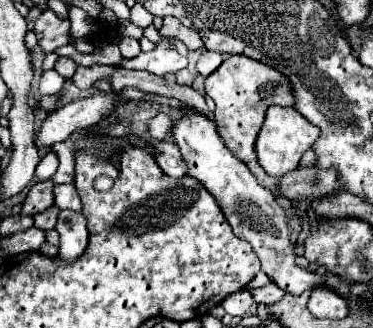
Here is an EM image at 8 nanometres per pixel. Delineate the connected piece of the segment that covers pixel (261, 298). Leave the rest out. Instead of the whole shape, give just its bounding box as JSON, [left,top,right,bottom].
[251,282,285,304]

